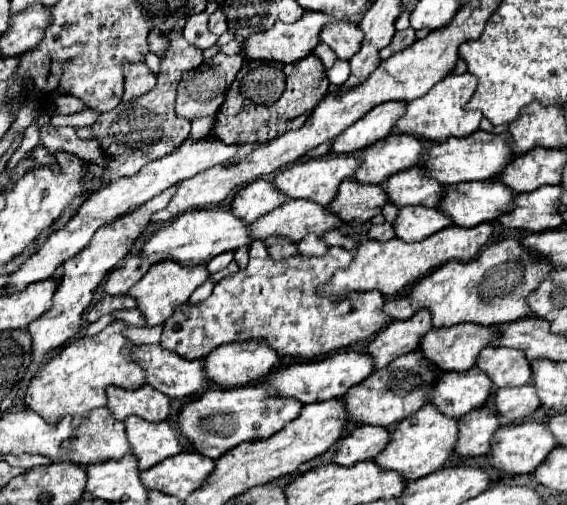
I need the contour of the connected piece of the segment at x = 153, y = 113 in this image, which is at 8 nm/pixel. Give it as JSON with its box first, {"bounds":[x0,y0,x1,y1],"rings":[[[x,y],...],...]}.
{"bounds":[91,16,203,184],"rings":[[[181,16],[169,34],[171,42],[165,54],[161,56],[161,68],[157,74],[155,88],[131,102],[123,102],[119,108],[111,112],[99,114],[97,122],[91,126],[93,138],[99,142],[103,154],[109,158],[109,164],[105,166],[105,174],[101,176],[99,182],[109,184],[107,178],[117,180],[123,176],[137,174],[147,162],[153,162],[157,158],[163,158],[165,154],[171,154],[189,136],[191,122],[177,118],[175,94],[177,94],[177,84],[181,80],[181,72],[197,68],[203,62],[203,50],[197,46],[191,46],[183,38],[185,22],[187,22],[187,16]]]}

